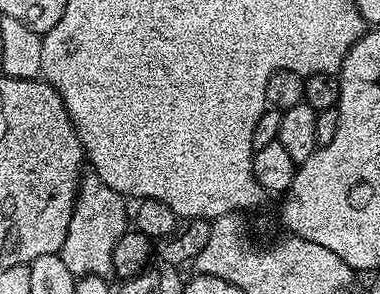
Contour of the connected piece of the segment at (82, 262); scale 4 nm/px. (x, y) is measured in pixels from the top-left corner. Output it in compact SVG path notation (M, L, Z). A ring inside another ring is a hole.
M88 173L83 176L75 196L68 234L59 251L66 268L75 278L82 278L86 275L106 277L113 272L112 251L130 225L130 213L128 207L126 211L124 203L124 197L115 190L108 189L100 181L98 175Z

